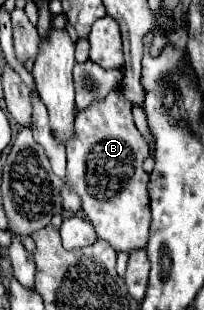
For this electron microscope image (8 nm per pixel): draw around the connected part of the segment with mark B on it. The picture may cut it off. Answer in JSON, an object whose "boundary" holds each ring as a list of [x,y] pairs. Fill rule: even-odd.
{"boundary":[[[110,93],[100,103],[94,103],[90,109],[80,111],[76,115],[76,139],[66,147],[68,151],[68,173],[66,185],[74,189],[80,197],[84,217],[94,225],[100,239],[108,241],[114,251],[136,251],[144,249],[148,241],[150,229],[150,205],[148,205],[148,177],[142,177],[142,161],[148,157],[148,143],[134,127],[130,115],[130,101],[122,97],[122,93]]]}

